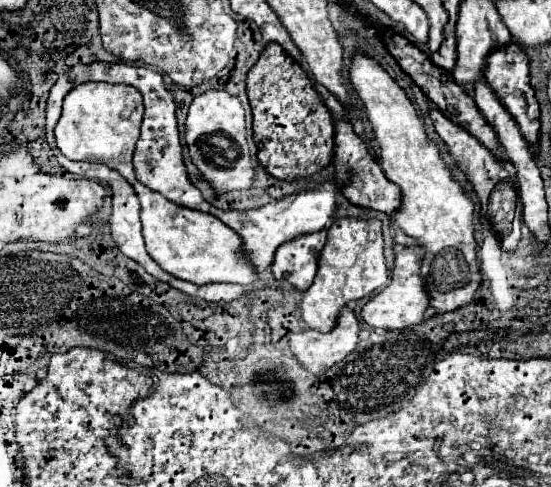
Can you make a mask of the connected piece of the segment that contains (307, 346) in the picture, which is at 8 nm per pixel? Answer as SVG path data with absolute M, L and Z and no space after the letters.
M343 307L339 313L337 325L327 335L319 331L301 331L291 335L289 347L301 367L305 367L315 377L321 377L335 363L343 361L359 341L359 321L349 307Z

